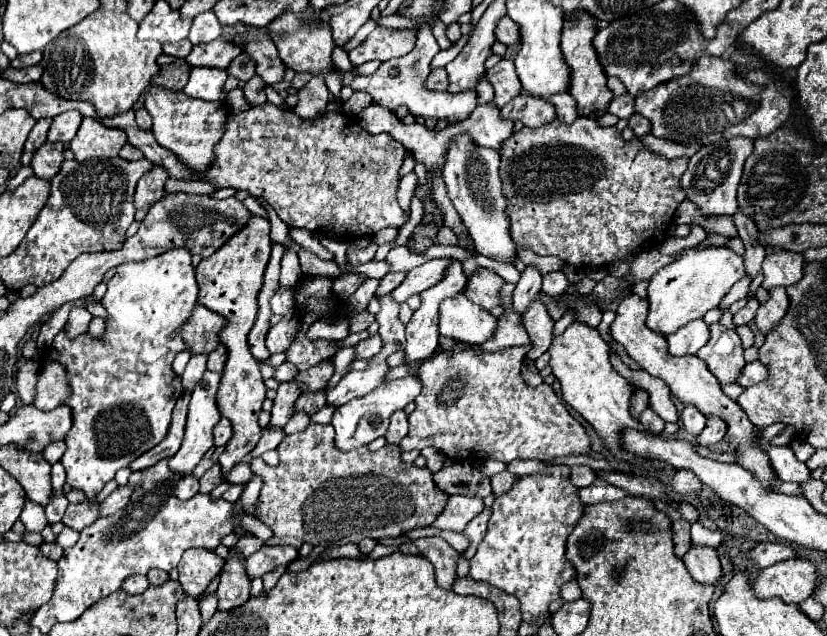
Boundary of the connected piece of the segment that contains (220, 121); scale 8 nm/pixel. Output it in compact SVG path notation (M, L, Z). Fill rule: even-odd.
M150 86L146 92L144 108L152 116L152 134L156 136L156 142L160 146L174 152L194 172L202 174L212 164L212 146L222 138L224 124L228 120L228 108L224 102L204 102L198 98L190 98L184 92Z

